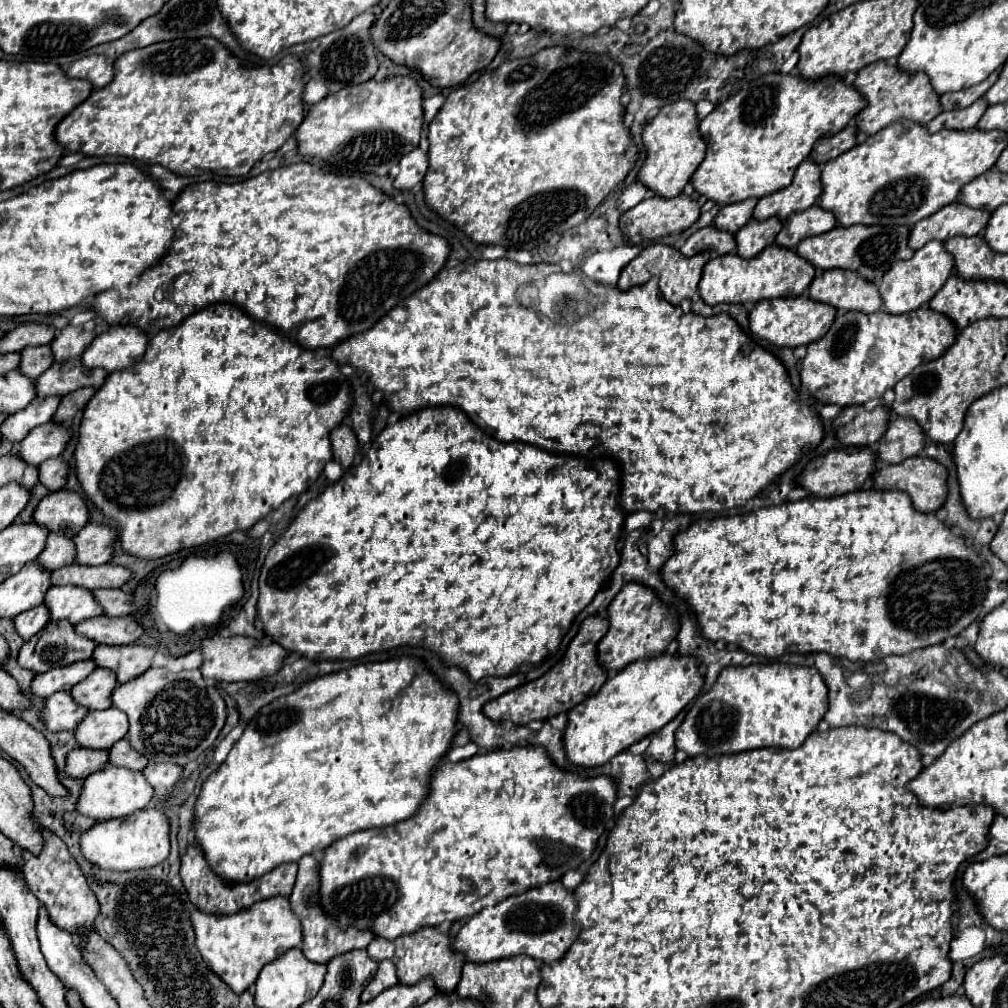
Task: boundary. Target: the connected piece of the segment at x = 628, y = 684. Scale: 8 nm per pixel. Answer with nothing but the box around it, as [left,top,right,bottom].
[562,653,702,769]

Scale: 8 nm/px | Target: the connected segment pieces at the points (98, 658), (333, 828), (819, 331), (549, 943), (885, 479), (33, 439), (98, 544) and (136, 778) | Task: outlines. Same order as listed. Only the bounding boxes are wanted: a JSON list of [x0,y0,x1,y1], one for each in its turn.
[[92,645,156,683],[192,657,458,883],[748,297,834,347],[452,881,576,963],[874,457,946,513],[14,423,70,465],[72,523,114,565],[76,767,154,821]]

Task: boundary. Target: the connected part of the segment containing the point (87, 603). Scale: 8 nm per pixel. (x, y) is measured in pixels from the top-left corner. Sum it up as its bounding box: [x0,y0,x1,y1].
[44,587,102,625]

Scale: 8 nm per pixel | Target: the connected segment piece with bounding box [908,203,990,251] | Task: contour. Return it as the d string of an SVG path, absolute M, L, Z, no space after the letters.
M952 203L936 211L934 215L918 221L910 229L908 237L908 247L910 249L920 249L928 241L948 241L952 237L972 237L978 235L990 219L990 213L980 211L980 209L970 209L960 203Z

